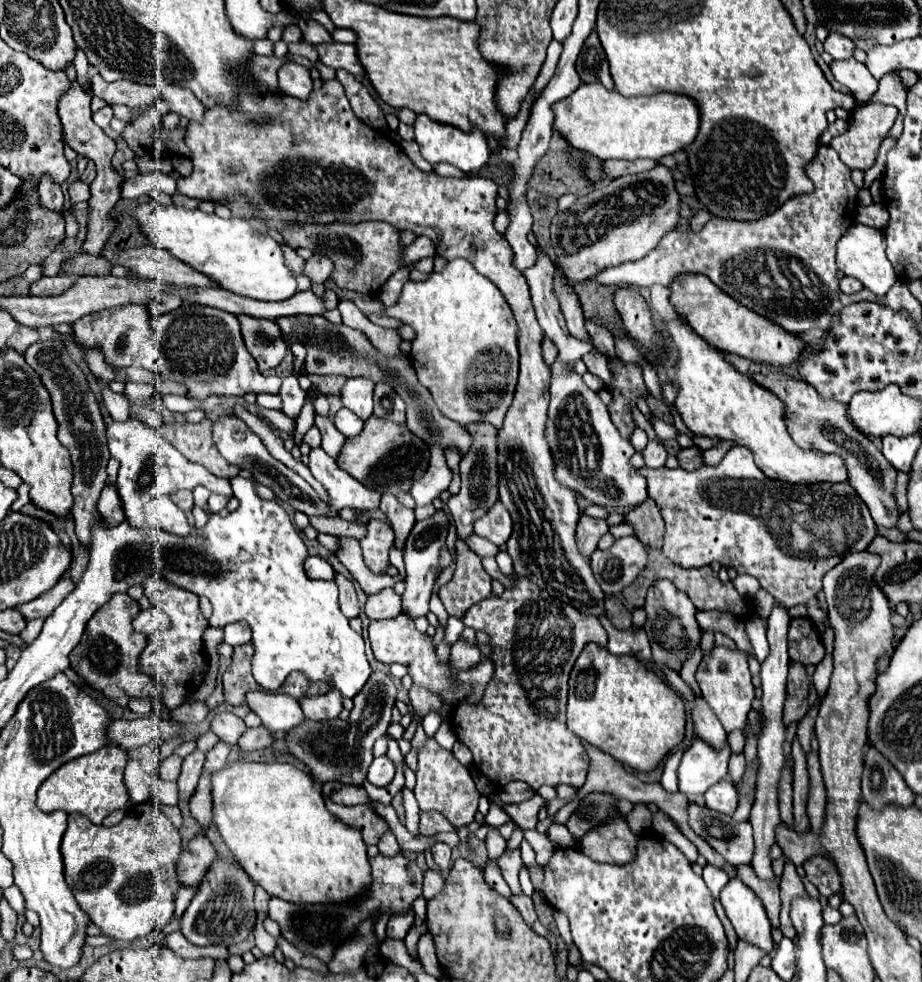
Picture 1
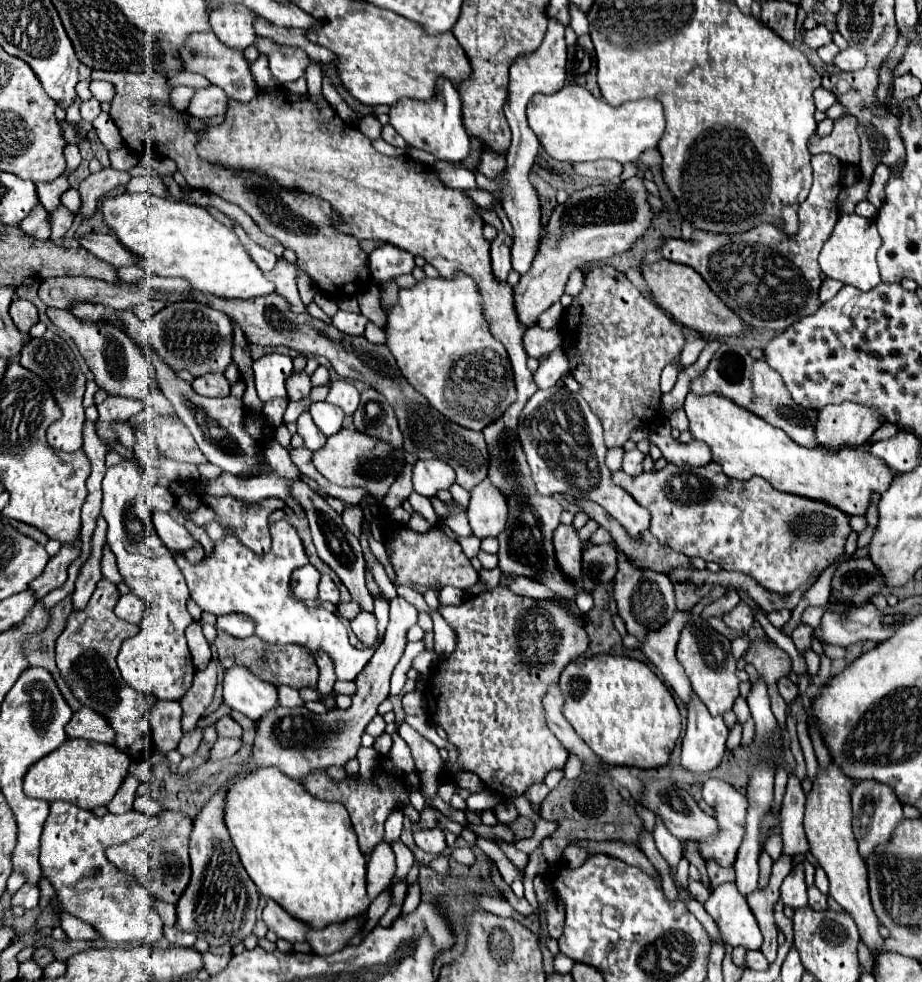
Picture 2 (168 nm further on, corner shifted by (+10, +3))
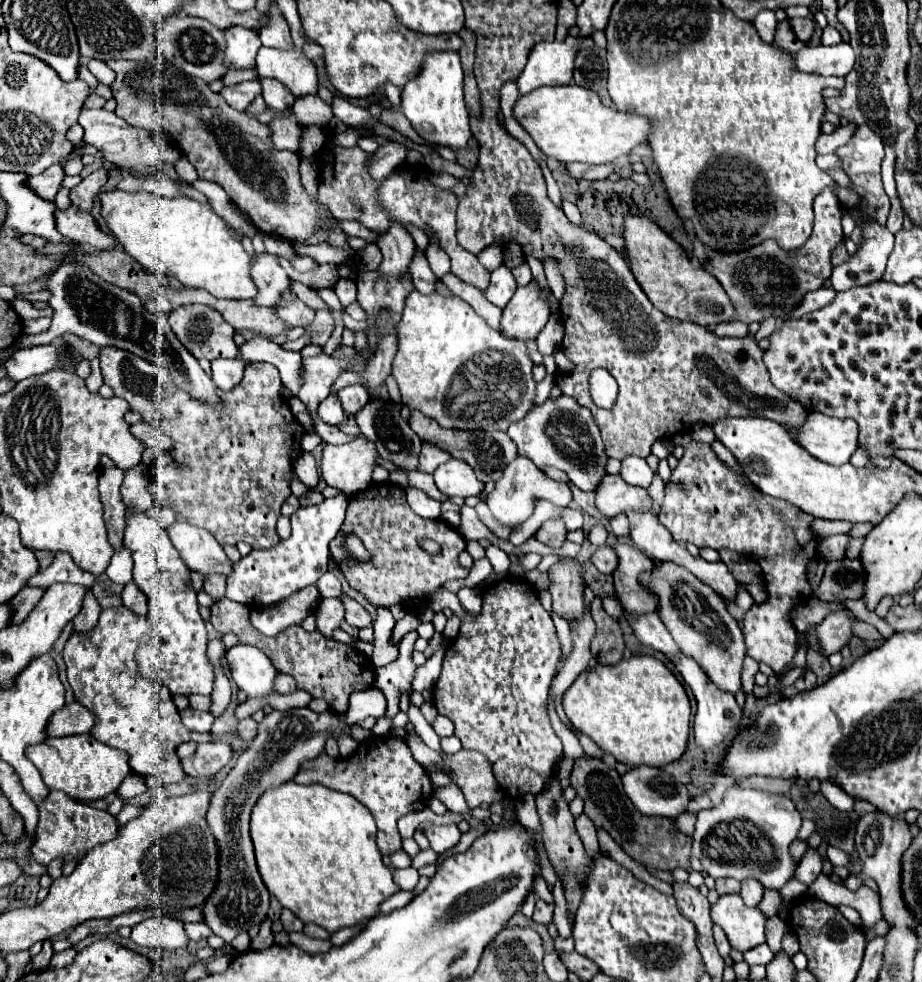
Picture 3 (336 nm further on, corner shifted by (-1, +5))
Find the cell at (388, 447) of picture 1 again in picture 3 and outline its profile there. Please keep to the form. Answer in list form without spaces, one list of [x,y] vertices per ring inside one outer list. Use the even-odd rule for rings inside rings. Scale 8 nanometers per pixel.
[[[354,437],[344,445],[326,445],[322,455],[322,477],[344,495],[354,495],[370,485],[372,469],[378,465],[378,451],[366,437]]]

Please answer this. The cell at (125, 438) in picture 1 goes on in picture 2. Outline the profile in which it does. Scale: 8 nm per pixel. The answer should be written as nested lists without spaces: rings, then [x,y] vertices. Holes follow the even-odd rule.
[[[163,455],[159,469],[151,473],[145,473],[141,465],[125,459],[121,465],[115,465],[105,473],[101,515],[109,525],[107,543],[117,557],[117,567],[123,581],[135,595],[139,595],[147,603],[141,631],[135,637],[127,639],[117,655],[121,677],[129,687],[141,693],[153,693],[157,699],[179,701],[191,687],[193,675],[196,673],[185,641],[185,629],[193,623],[193,617],[185,609],[189,589],[183,573],[177,567],[173,553],[159,541],[153,529],[151,511],[147,507],[147,491],[161,475],[165,475],[169,481],[201,479],[201,473],[195,465],[179,463]]]

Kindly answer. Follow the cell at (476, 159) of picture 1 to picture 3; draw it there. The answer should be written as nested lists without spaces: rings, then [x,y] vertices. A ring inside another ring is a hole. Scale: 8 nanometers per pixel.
[[[454,51],[428,53],[420,69],[420,77],[408,81],[402,89],[402,113],[412,123],[414,131],[428,143],[444,145],[450,149],[466,149],[472,131],[468,127],[468,111],[464,103],[464,73],[460,55]]]

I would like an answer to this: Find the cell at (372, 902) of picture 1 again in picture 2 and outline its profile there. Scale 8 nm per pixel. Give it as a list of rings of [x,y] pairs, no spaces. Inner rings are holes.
[[[267,901],[267,907],[263,909],[263,921],[265,925],[277,933],[277,937],[287,939],[289,943],[297,943],[297,941],[305,941],[305,933],[307,933],[307,925],[293,919],[283,907],[279,907],[275,901]]]

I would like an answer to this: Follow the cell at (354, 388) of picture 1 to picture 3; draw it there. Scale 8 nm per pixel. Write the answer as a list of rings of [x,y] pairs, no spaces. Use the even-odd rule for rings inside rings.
[[[350,385],[350,387],[344,387],[340,389],[338,393],[338,399],[342,401],[342,407],[346,413],[356,413],[360,411],[360,407],[364,407],[364,403],[370,401],[370,395],[368,391],[362,387],[362,385]]]

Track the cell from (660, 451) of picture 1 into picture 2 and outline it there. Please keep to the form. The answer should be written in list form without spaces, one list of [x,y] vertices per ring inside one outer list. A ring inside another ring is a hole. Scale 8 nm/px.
[[[635,449],[635,451],[627,451],[625,455],[623,455],[623,465],[621,465],[621,471],[625,471],[625,473],[629,473],[629,475],[637,475],[637,473],[641,473],[643,471],[643,453],[639,451],[639,449]]]

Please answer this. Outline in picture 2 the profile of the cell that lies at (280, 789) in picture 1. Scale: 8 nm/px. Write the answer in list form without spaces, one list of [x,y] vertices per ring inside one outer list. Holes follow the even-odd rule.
[[[265,767],[239,777],[231,785],[225,803],[225,823],[241,863],[259,893],[279,903],[291,917],[305,921],[311,929],[323,929],[329,923],[341,923],[349,917],[357,917],[361,911],[367,911],[371,903],[365,889],[367,861],[359,851],[357,835],[351,827],[347,809],[341,803],[321,801],[309,795],[301,781],[283,775],[277,767]]]

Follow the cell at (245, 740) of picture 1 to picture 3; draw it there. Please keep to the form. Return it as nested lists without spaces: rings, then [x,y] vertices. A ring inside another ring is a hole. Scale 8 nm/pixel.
[[[200,743],[194,759],[182,761],[182,769],[186,775],[206,779],[216,775],[232,759],[232,753],[232,745],[228,743]]]

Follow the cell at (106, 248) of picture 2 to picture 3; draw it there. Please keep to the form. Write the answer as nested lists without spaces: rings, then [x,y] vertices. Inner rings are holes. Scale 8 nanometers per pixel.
[[[78,207],[56,211],[56,227],[64,237],[78,243],[88,243],[100,251],[118,247],[118,241],[112,235],[104,233],[90,213],[84,213]]]

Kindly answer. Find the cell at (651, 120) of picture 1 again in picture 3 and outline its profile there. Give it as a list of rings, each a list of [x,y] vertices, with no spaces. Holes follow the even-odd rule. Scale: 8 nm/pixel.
[[[578,85],[540,87],[516,101],[514,117],[548,157],[562,163],[610,163],[622,155],[630,155],[636,145],[648,143],[652,133],[648,117],[606,107],[594,91]]]

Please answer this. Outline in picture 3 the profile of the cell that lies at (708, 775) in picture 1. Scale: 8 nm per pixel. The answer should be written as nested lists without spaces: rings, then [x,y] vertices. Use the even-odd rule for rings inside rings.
[[[680,655],[680,663],[676,665],[676,669],[680,671],[682,679],[690,685],[696,701],[698,701],[698,711],[694,715],[694,739],[696,745],[704,751],[712,751],[716,749],[724,739],[728,739],[732,733],[736,733],[740,719],[742,719],[742,709],[736,705],[734,695],[728,695],[724,691],[718,691],[718,687],[704,675],[704,671],[700,669],[700,665],[696,665],[696,661]]]

